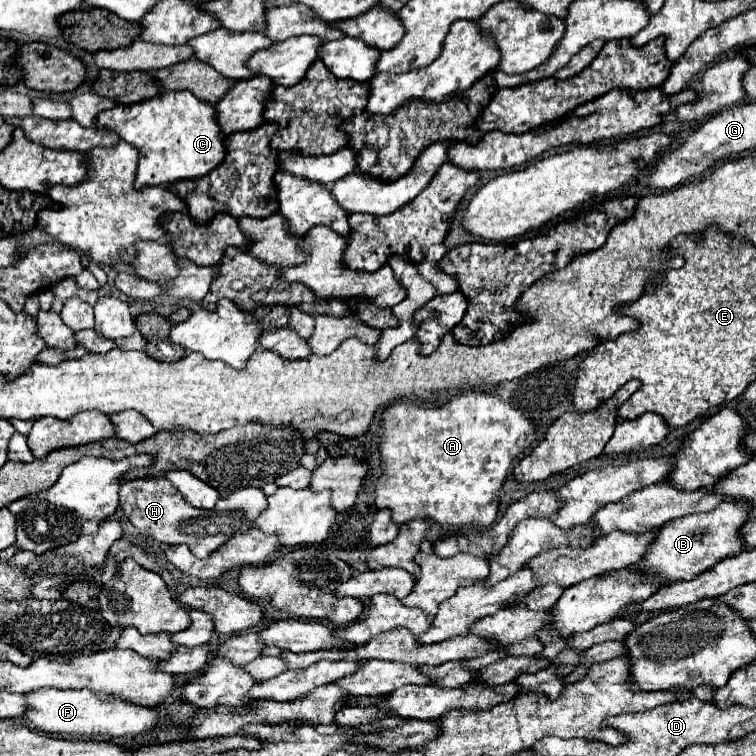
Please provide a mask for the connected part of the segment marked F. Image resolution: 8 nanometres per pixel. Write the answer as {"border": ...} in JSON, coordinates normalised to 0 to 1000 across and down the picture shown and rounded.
{"border":[[[53,911],[37,917],[37,940],[34,948],[40,956],[53,967],[66,970],[90,970],[90,972],[146,972],[146,975],[164,975],[164,972],[183,972],[206,962],[212,946],[201,935],[177,933],[172,927],[161,927],[156,922],[132,925],[130,917],[122,911]]]}

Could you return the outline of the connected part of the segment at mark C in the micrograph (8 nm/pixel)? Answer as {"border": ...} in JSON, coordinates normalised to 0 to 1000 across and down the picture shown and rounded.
{"border":[[[220,120],[214,126],[206,126],[193,134],[183,134],[177,139],[153,139],[151,144],[135,147],[127,160],[130,168],[148,171],[172,192],[180,192],[185,197],[185,213],[183,213],[183,229],[180,229],[180,247],[190,245],[220,245],[238,237],[262,237],[280,224],[286,224],[294,216],[296,200],[296,176],[288,165],[286,144],[283,139],[267,136],[262,128],[257,128],[251,120]]]}

